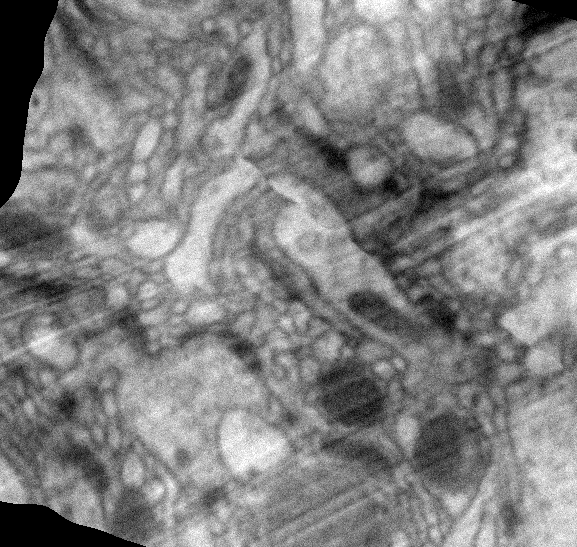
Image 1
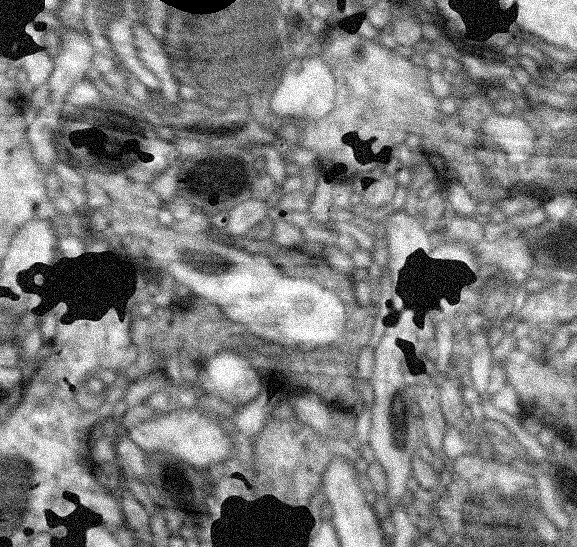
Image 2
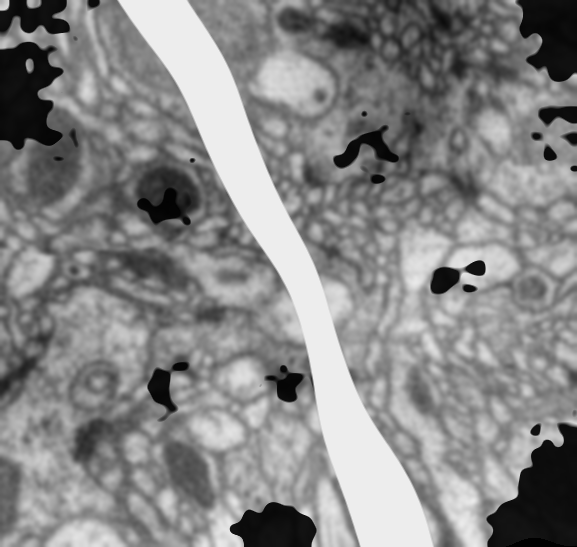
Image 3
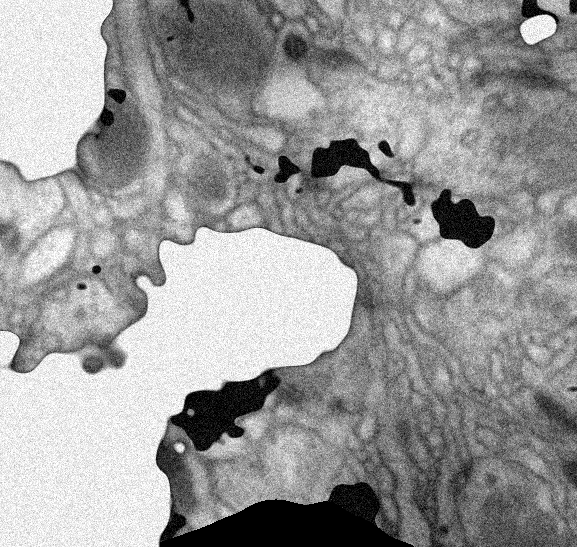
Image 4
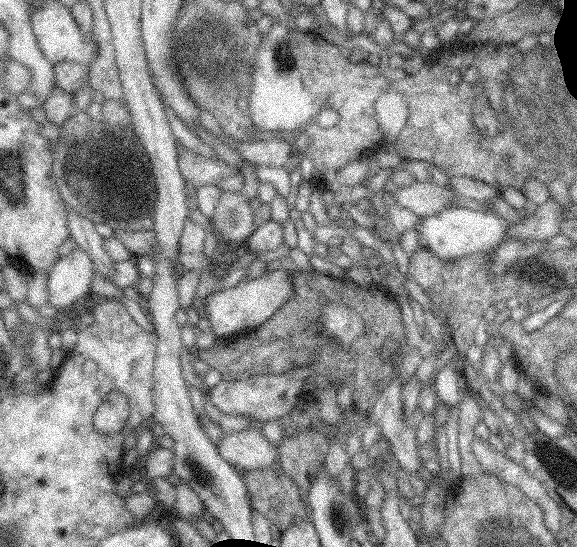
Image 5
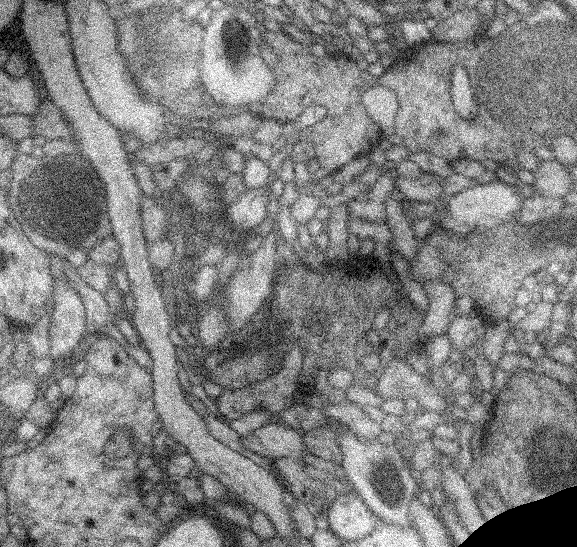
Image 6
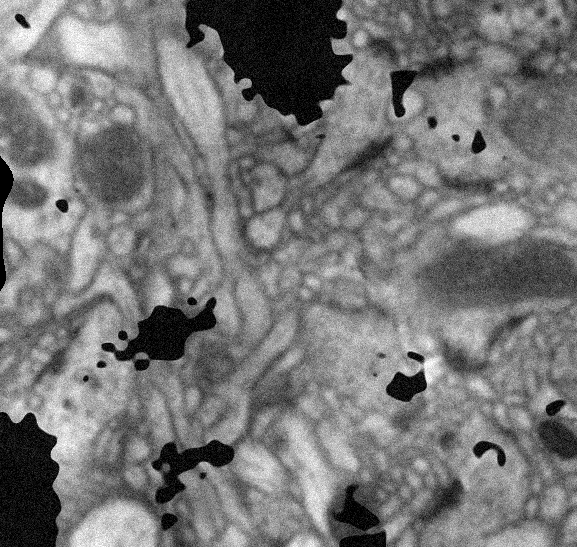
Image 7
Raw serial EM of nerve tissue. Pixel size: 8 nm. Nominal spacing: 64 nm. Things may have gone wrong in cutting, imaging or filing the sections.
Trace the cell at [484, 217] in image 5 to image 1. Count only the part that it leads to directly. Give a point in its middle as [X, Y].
[156, 237]

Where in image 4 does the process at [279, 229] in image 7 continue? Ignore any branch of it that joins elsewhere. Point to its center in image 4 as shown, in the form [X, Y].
[246, 219]

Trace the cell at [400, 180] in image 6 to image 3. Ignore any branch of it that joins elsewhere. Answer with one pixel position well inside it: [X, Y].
[476, 229]

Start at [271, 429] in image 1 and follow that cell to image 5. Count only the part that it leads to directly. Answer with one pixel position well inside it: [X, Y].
[281, 103]

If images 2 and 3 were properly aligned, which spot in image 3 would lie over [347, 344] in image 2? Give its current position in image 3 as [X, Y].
[356, 327]

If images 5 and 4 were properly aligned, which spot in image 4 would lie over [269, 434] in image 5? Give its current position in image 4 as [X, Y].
[251, 427]

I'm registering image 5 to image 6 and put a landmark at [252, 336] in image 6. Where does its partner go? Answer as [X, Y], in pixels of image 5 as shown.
[272, 327]

